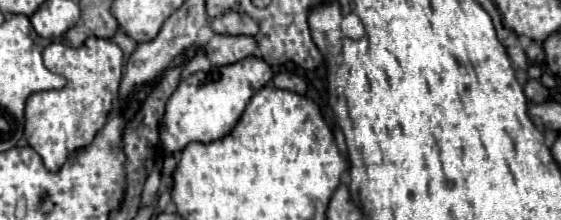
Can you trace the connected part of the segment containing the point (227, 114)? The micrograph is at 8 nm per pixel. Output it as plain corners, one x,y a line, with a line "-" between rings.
248,56
240,62
236,62
234,66
242,66
242,68
212,68
208,72
196,72
192,76
188,76
186,80
182,80
176,88
176,92
172,94
172,98
168,100
166,106
166,114
160,122
160,148
164,156
172,156
180,150
184,150
190,142
202,142
202,144
210,144
214,140
224,138
238,122
238,118
242,116
248,100
260,90
264,88
270,80
272,80
272,70
270,66
256,56

